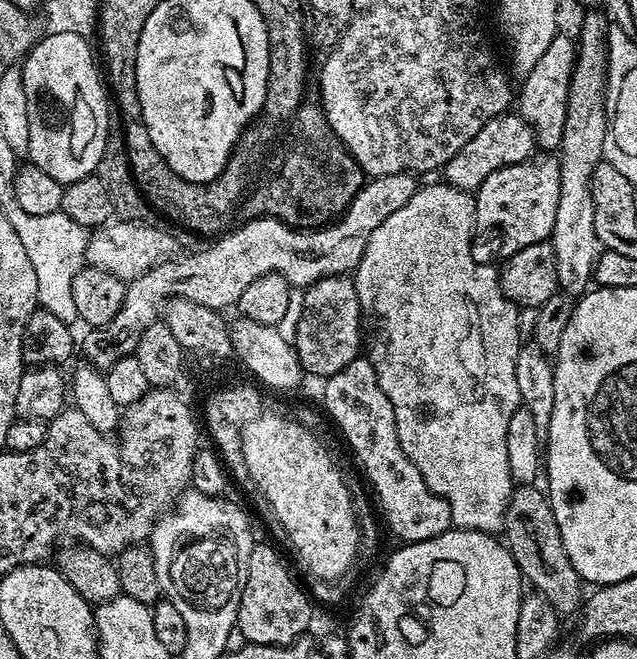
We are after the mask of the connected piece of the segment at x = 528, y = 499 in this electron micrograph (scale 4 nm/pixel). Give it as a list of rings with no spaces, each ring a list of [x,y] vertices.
[[[536,486],[513,487],[512,497],[506,506],[502,540],[519,566],[521,577],[527,583],[529,580],[531,587],[545,596],[557,616],[567,618],[571,612],[576,614],[581,611],[582,581],[566,554],[566,546],[562,546],[562,534],[558,530],[548,497],[538,489]]]

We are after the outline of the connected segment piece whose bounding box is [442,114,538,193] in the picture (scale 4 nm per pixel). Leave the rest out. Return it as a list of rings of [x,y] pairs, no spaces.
[[[520,115],[495,116],[490,118],[490,122],[486,122],[486,126],[482,126],[482,130],[478,130],[478,134],[474,134],[474,138],[470,138],[470,142],[466,142],[466,146],[462,146],[458,154],[454,154],[454,158],[450,158],[450,162],[444,164],[443,183],[463,192],[475,193],[482,186],[482,182],[486,182],[486,178],[494,174],[494,170],[514,166],[529,159],[537,148],[536,135]]]

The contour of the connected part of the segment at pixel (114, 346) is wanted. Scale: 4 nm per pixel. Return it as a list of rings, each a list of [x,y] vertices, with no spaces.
[[[410,172],[369,179],[343,216],[323,228],[292,228],[277,220],[275,215],[264,214],[260,219],[247,221],[213,239],[213,244],[201,252],[164,260],[125,287],[122,310],[118,310],[106,326],[85,331],[84,356],[88,359],[85,361],[107,370],[124,356],[133,355],[138,338],[146,334],[150,325],[157,323],[162,305],[173,298],[225,310],[231,304],[232,307],[239,305],[242,290],[256,278],[262,278],[262,274],[278,274],[286,278],[293,289],[303,290],[324,276],[355,273],[366,250],[366,242],[370,242],[370,234],[374,234],[394,210],[406,206],[406,202],[414,198],[418,187],[416,180]]]

